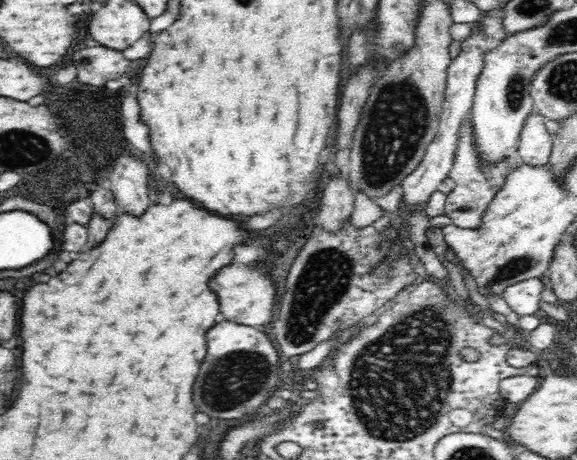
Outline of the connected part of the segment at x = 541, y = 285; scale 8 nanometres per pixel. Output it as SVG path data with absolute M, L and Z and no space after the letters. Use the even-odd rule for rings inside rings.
M545 276L530 277L508 286L502 297L514 312L520 315L535 315L540 311L543 292L548 287Z

